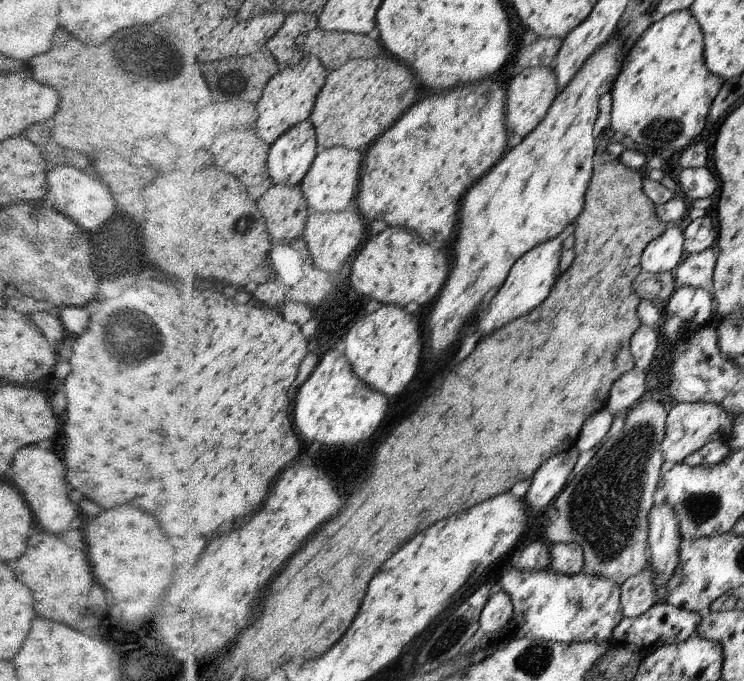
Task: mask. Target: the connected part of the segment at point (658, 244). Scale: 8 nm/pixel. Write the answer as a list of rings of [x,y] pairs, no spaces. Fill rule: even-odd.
[[[682,224],[668,226],[643,252],[643,270],[649,273],[672,273],[682,260],[684,239]]]

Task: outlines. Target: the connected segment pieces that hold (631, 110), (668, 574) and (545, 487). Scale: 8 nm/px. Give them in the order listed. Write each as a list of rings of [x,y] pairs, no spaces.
[[[690,10],[676,11],[649,26],[634,42],[612,88],[611,131],[622,132],[627,143],[638,142],[652,150],[668,148],[680,152],[688,148],[690,138],[696,138],[706,124],[706,114],[711,110],[712,100],[723,88],[724,78],[707,67],[706,41],[702,29]]]
[[[664,502],[663,506],[653,506],[649,514],[650,566],[656,572],[655,584],[658,585],[658,603],[666,603],[668,583],[678,566],[679,548],[682,542],[678,521],[672,507]]]
[[[572,448],[572,452],[560,452],[560,456],[552,456],[540,472],[532,478],[532,486],[526,494],[526,503],[530,510],[542,510],[546,504],[550,505],[550,500],[556,498],[564,484],[568,482],[568,476],[572,474],[574,466],[578,462],[578,450]]]

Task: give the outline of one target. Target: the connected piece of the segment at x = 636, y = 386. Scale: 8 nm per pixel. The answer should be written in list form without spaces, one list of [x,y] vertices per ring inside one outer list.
[[[635,366],[630,372],[624,373],[612,384],[607,409],[613,416],[624,412],[624,410],[630,410],[647,395],[646,373]]]

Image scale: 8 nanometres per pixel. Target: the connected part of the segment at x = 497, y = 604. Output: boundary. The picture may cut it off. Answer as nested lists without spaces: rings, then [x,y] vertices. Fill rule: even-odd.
[[[504,590],[494,593],[480,613],[480,634],[489,635],[507,629],[509,622],[513,620],[513,614],[511,596]]]

